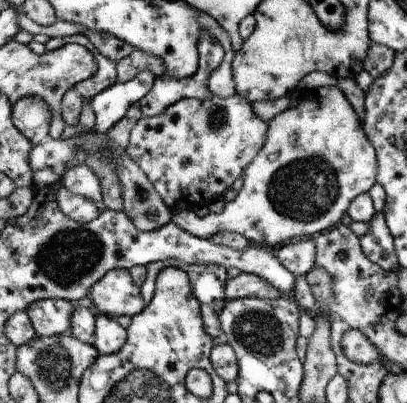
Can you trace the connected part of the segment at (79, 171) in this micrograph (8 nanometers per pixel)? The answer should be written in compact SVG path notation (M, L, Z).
M85 163L68 168L62 177L62 185L69 192L95 203L101 212L107 209L103 204L100 180Z

